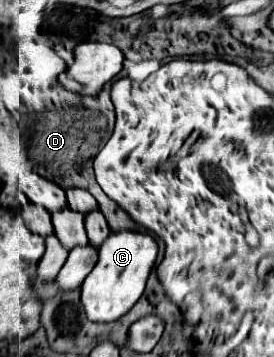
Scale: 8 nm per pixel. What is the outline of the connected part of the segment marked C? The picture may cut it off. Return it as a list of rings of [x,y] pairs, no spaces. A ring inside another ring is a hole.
[[[119,231],[111,233],[99,247],[99,263],[85,277],[81,285],[81,303],[91,321],[117,321],[123,317],[143,295],[147,277],[157,259],[157,243],[147,233]]]

